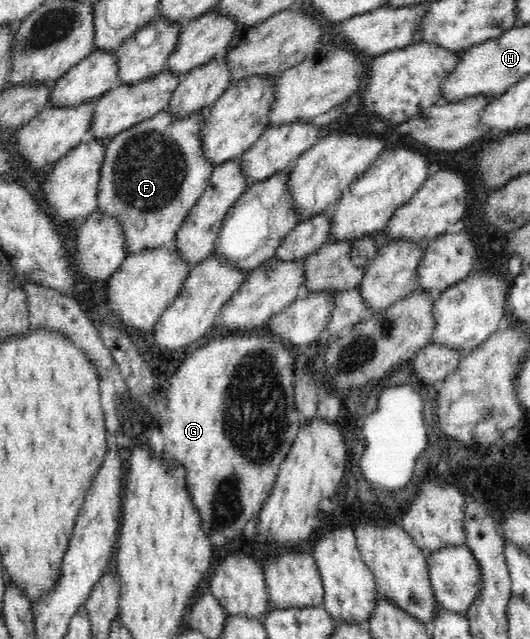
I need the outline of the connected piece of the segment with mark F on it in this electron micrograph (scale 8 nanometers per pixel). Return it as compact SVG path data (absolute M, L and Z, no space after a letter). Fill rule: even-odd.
M166 108L106 143L97 209L119 222L128 253L174 243L182 221L203 195L214 168L203 155L200 142L205 117L202 112L173 119Z

